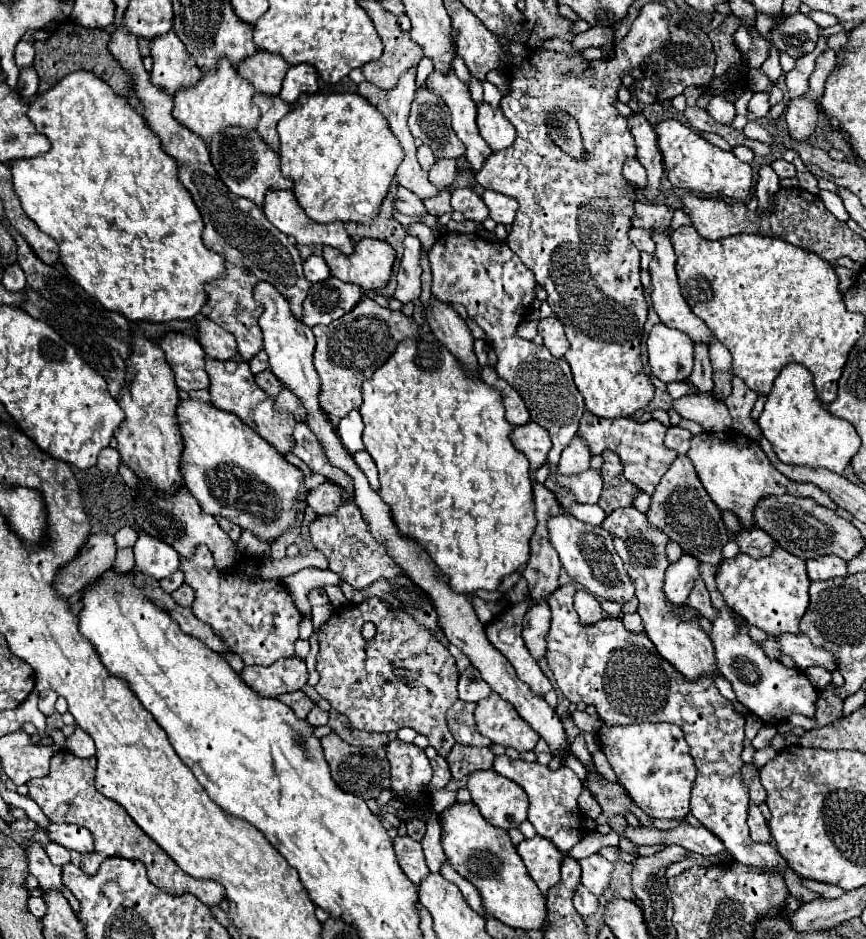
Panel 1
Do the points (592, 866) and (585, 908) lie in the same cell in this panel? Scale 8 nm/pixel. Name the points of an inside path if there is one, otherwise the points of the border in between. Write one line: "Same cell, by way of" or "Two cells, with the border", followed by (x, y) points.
Two cells, with the border (581, 882), (583, 883), (583, 885), (585, 885), (586, 890), (588, 890), (590, 894), (596, 895), (598, 898)

